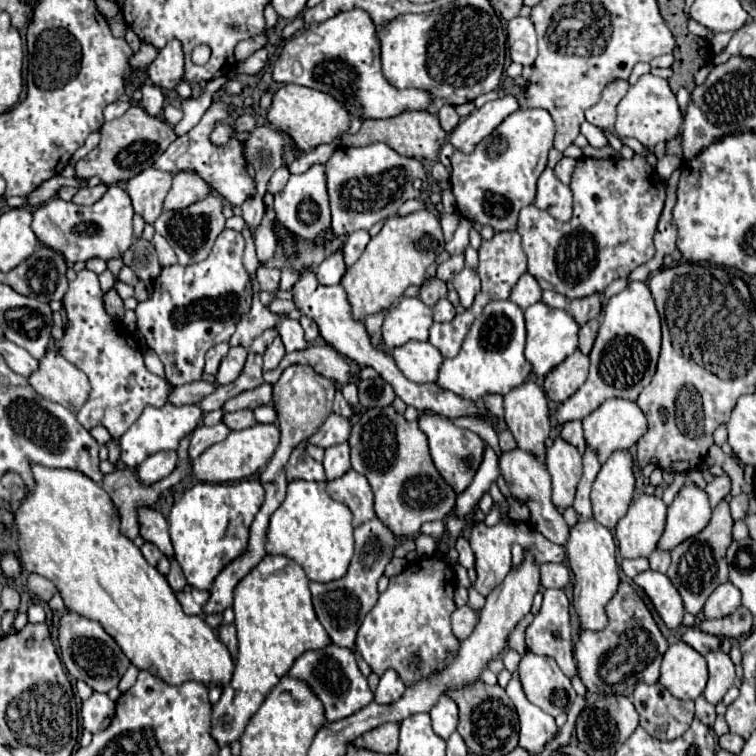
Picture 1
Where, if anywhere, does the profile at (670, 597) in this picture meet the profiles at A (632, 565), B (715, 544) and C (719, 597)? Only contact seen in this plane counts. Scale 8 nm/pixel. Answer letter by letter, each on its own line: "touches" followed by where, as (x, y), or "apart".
A: touches (639, 572)
B: touches (677, 590)
C: apart

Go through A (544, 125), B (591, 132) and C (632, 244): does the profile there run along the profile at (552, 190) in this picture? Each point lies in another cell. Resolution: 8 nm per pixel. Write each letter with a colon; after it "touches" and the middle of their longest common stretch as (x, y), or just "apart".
A: touches (536, 185)
B: apart
C: touches (554, 216)

